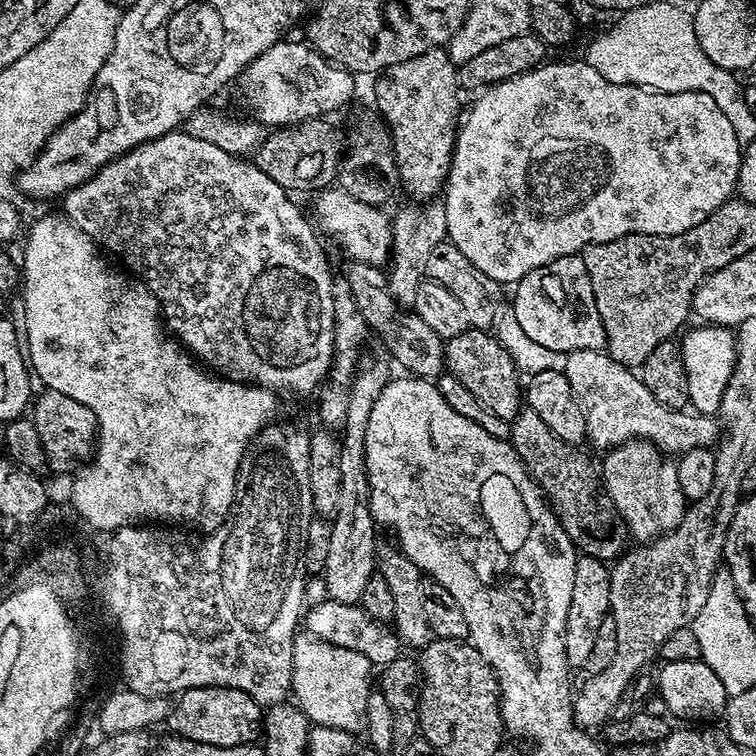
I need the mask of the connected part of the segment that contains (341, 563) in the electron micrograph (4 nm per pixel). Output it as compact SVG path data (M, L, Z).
M372 364L368 369L359 371L350 385L348 393L348 405L346 406L346 418L342 425L342 433L339 437L340 453L342 454L342 478L338 486L338 510L336 515L330 520L330 540L329 549L326 555L326 562L322 571L324 582L324 591L327 599L337 600L342 604L359 604L362 598L362 589L366 587L366 581L369 580L378 568L378 543L375 536L378 533L378 526L372 519L368 509L369 486L366 478L366 458L364 457L364 443L366 442L366 422L370 422L370 410L374 406L374 398L382 390L386 382L384 368L380 364Z

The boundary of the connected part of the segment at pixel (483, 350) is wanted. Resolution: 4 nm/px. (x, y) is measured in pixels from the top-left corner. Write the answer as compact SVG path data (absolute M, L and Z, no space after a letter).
M469 328L462 334L446 341L444 346L444 367L447 375L458 378L486 410L498 414L498 418L511 422L522 407L522 376L516 370L516 363L506 354L491 331L483 328Z

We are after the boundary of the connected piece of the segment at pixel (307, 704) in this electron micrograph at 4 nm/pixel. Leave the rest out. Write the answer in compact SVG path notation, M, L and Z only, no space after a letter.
M300 634L290 649L292 657L292 691L294 703L313 725L330 726L334 730L346 730L353 734L363 733L367 729L366 702L370 685L368 679L373 679L374 666L362 654L354 650L342 650L342 646L330 646L326 642L316 640L313 636Z

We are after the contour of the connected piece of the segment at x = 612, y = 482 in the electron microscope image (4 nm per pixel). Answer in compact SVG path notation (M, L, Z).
M628 440L624 444L607 449L603 453L604 472L602 468L602 483L604 491L608 493L610 502L616 507L624 525L628 528L628 535L636 542L656 540L659 536L665 536L670 530L678 526L678 522L684 517L686 501L682 494L682 486L678 486L678 470L675 463L667 464L665 453L655 448L649 440Z

